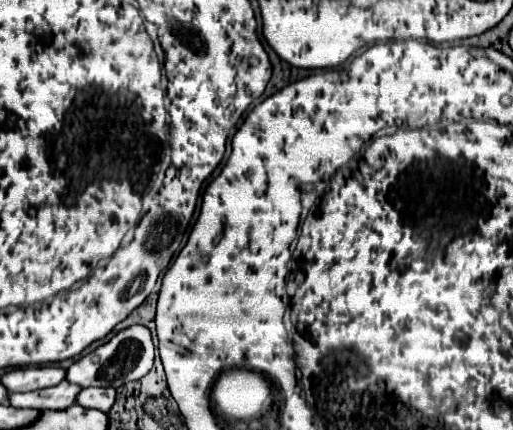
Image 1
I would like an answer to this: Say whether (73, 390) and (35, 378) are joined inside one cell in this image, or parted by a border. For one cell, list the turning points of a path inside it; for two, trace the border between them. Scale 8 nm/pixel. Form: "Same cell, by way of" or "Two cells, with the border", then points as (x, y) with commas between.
Two cells, with the border (10, 394), (38, 391), (41, 389), (46, 389), (47, 387), (57, 386), (61, 381), (66, 380)

